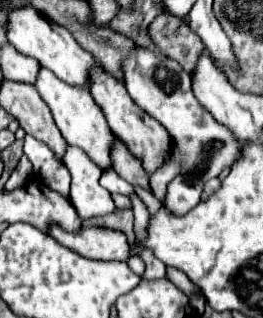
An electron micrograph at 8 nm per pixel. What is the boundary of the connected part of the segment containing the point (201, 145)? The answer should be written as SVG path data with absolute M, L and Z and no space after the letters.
M138 47L136 53L130 53L128 61L124 61L124 75L126 89L134 103L158 119L174 139L180 173L168 183L164 207L174 215L186 215L194 209L194 205L198 205L204 183L218 177L224 167L232 167L240 159L246 143L240 141L226 125L214 121L212 113L198 103L194 93L190 93L190 75L180 63Z

